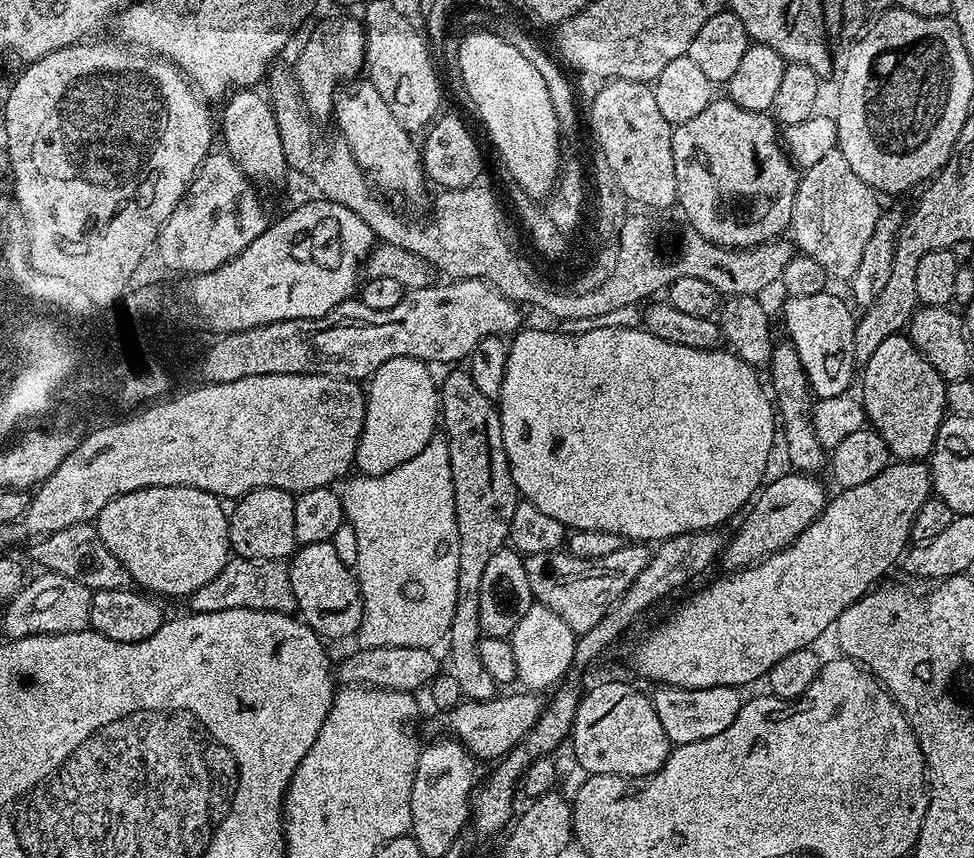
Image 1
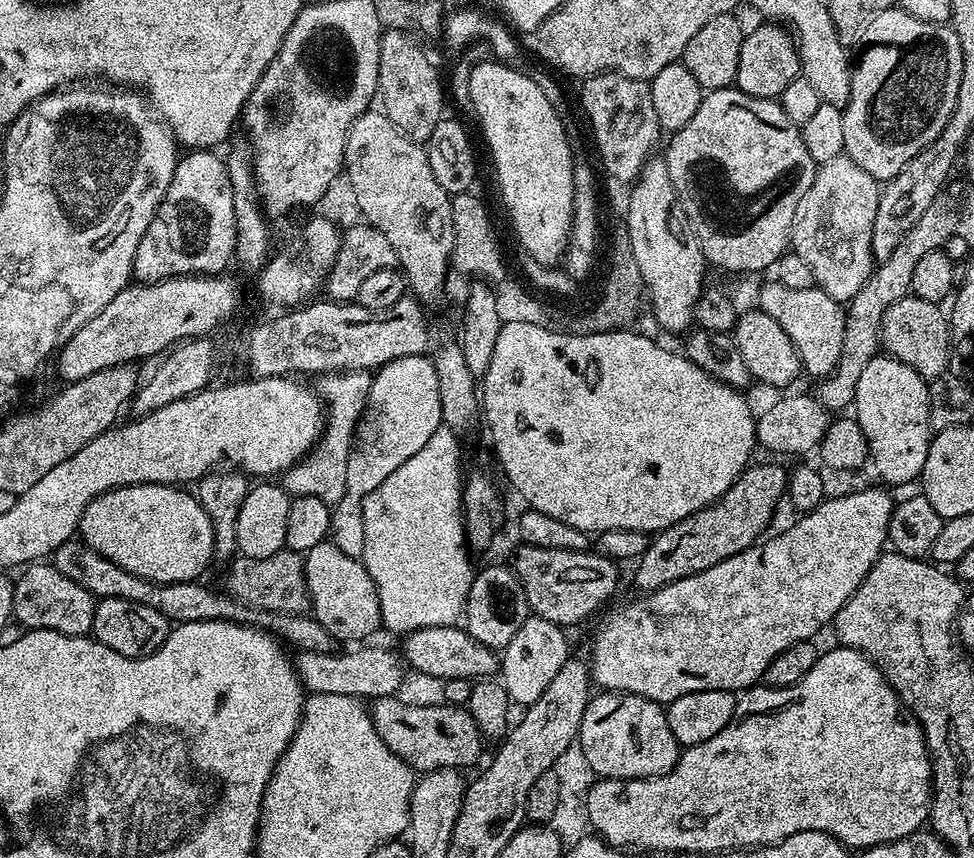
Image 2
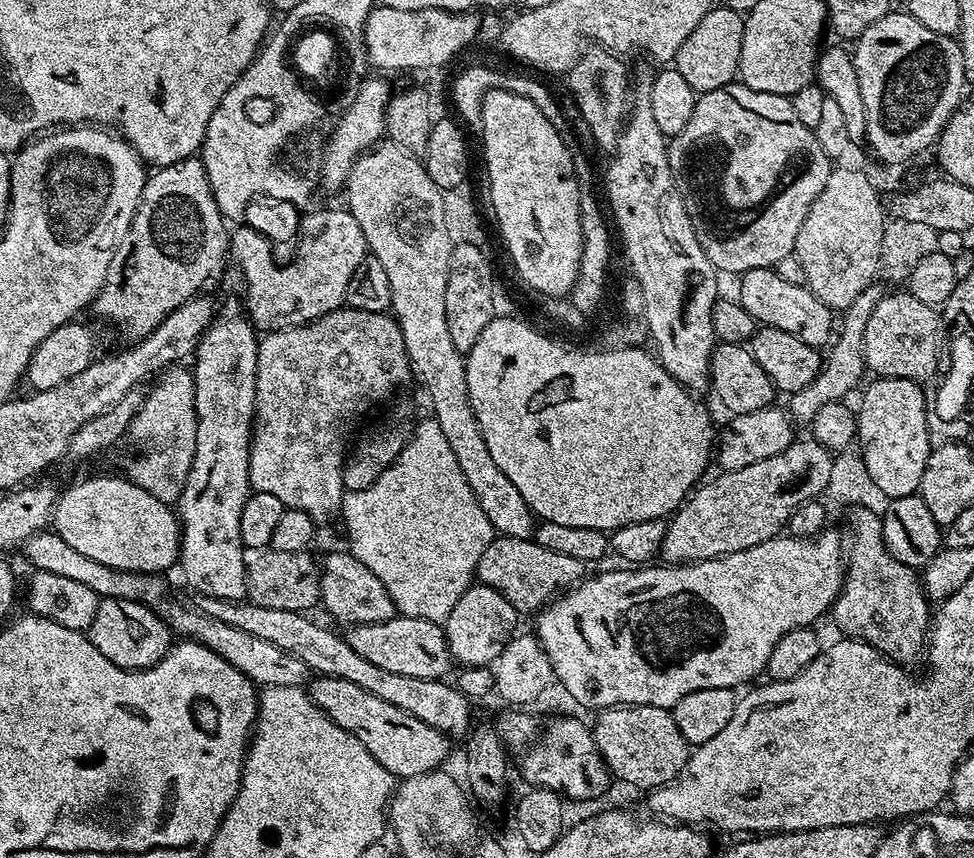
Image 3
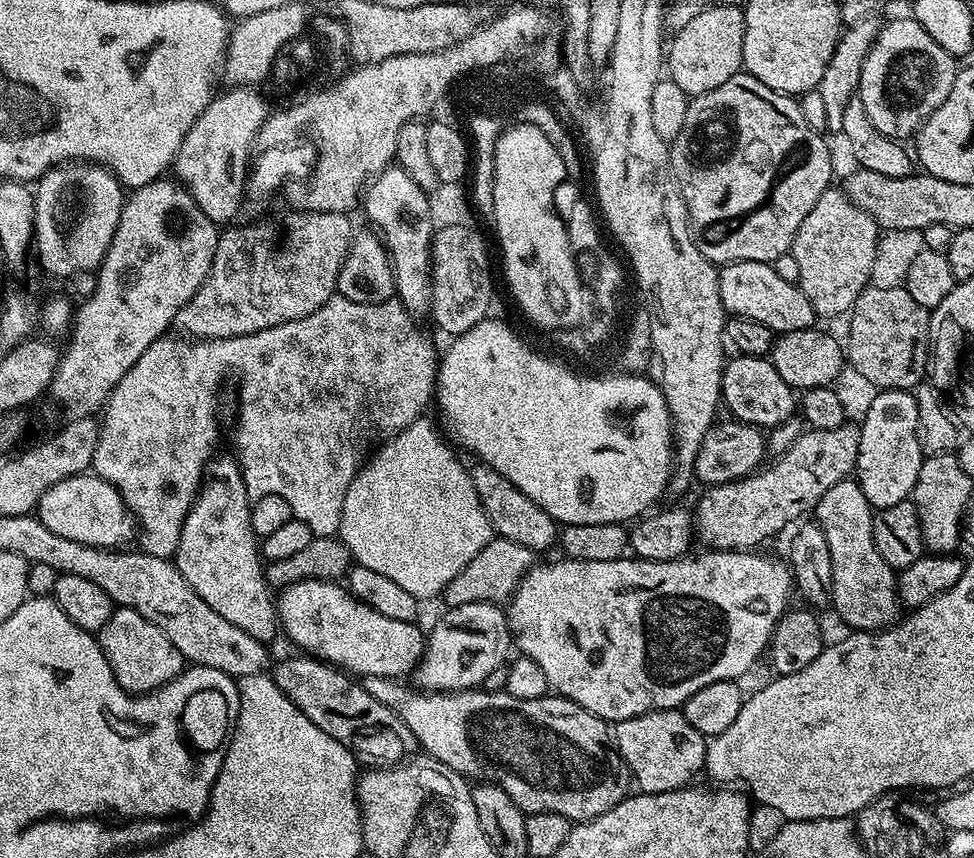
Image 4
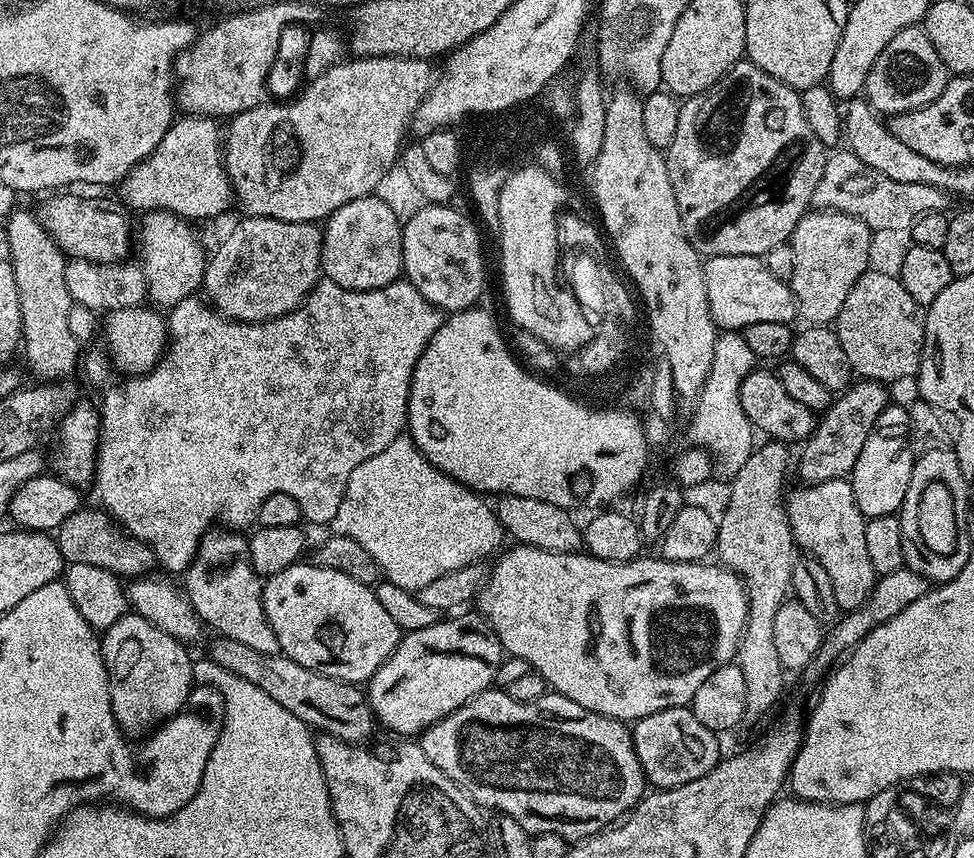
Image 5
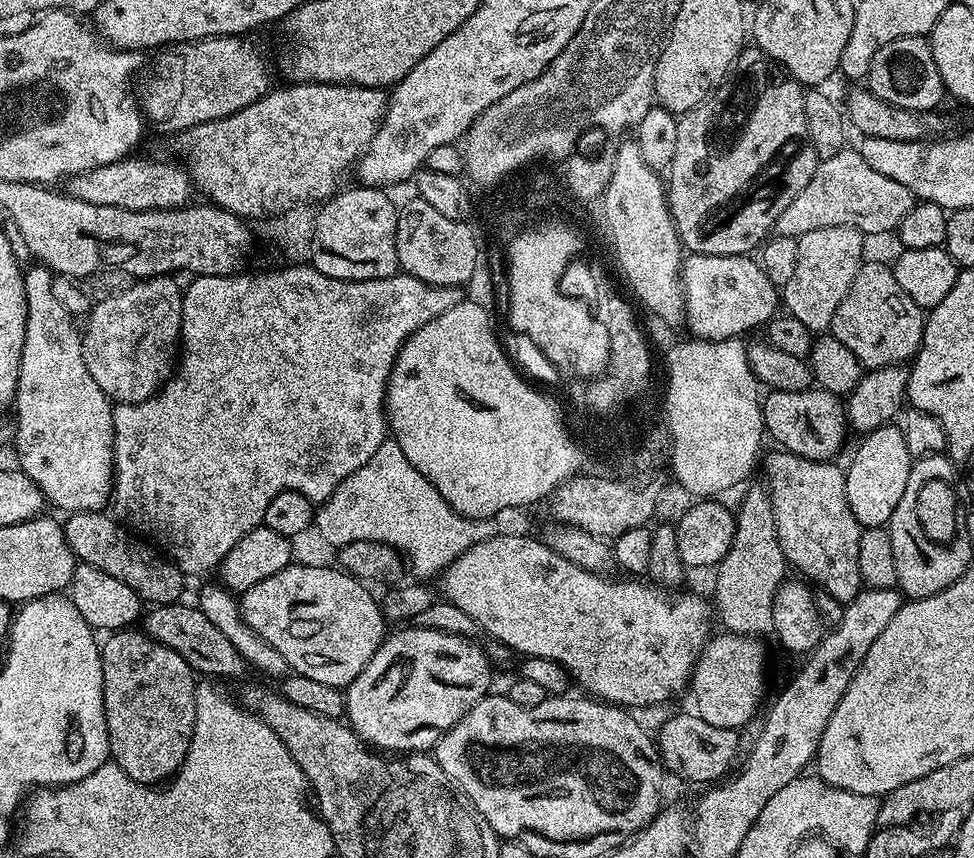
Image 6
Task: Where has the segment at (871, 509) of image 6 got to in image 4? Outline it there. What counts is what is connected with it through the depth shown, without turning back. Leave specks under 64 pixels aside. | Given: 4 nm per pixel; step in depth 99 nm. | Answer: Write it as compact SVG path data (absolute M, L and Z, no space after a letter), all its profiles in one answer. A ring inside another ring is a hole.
M890 388L875 393L876 397L868 404L864 412L864 421L859 421L860 441L854 479L862 494L871 502L873 509L895 506L909 499L918 482L918 470L925 460L924 447L920 444L920 423L918 422L918 402L911 391L902 388Z

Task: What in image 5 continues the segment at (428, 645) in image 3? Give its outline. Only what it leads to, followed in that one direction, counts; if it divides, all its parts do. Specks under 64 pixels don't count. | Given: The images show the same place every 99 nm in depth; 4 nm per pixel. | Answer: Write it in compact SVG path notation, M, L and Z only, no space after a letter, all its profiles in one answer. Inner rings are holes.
M304 563L292 564L263 581L262 606L270 626L274 626L281 653L306 670L363 685L394 654L402 635L398 622L386 614L369 585L354 582L342 570Z

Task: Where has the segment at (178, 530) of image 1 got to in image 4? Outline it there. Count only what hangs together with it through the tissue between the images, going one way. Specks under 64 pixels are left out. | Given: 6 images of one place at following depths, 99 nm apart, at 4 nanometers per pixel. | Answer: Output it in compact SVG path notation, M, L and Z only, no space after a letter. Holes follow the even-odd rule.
M85 474L66 478L58 486L50 486L42 494L38 505L38 518L46 530L82 542L91 548L119 549L128 539L134 536L134 517L124 504L124 499L102 477Z

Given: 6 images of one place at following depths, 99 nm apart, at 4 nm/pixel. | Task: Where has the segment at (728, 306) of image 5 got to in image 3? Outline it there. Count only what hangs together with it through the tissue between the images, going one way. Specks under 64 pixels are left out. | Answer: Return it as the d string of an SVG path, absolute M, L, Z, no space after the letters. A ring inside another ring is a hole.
M775 268L750 270L743 273L739 280L740 305L750 310L757 325L786 330L786 334L794 334L794 338L802 338L802 342L818 349L823 349L833 339L833 309L827 308L807 286L785 282L783 278L778 278Z

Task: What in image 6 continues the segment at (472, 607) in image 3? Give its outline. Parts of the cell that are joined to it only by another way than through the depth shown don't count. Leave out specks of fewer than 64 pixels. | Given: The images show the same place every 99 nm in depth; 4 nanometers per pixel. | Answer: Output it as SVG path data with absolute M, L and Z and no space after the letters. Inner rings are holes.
M404 626L393 632L396 632L393 636L392 633L385 635L384 642L378 646L374 658L370 658L370 662L366 662L366 670L362 670L362 674L358 674L358 678L354 678L354 682L348 685L346 689L346 720L352 731L364 741L365 745L371 746L381 753L424 754L429 750L435 749L436 743L440 741L476 703L489 695L491 688L488 687L492 684L492 667L494 667L494 664L490 659L489 653L485 651L485 649L483 652L483 650L475 644L475 639L467 636L446 634L442 630L434 630L433 628L423 626Z

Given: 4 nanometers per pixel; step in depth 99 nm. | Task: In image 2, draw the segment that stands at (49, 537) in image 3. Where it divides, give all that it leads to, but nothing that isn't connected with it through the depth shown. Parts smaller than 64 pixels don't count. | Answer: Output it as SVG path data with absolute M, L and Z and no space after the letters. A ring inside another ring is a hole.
M360 646L357 652L339 652L339 650L333 650L330 652L301 652L297 651L294 656L294 671L300 678L301 685L309 693L317 692L318 694L338 694L339 696L350 696L353 698L363 698L365 701L371 702L379 698L379 696L396 696L399 693L400 683L404 680L404 672L406 673L406 665L399 655L396 656L388 648L364 648L368 646Z

